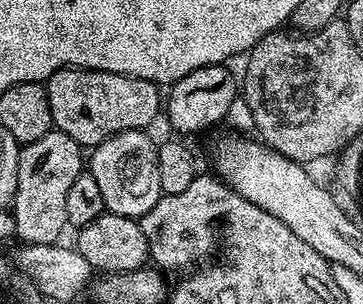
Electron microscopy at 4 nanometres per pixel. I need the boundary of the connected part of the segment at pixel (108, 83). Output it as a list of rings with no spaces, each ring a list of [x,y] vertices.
[[[59,68],[52,77],[46,82],[48,97],[50,98],[50,114],[52,115],[52,123],[55,131],[65,132],[74,138],[75,142],[83,146],[85,149],[91,150],[100,144],[104,139],[110,138],[112,135],[118,134],[120,131],[134,131],[136,129],[147,129],[148,124],[152,124],[156,120],[156,115],[162,112],[162,92],[157,85],[152,84],[149,80],[142,78],[134,78],[133,76],[123,76],[122,74],[114,74],[113,72],[91,72],[89,68]]]

